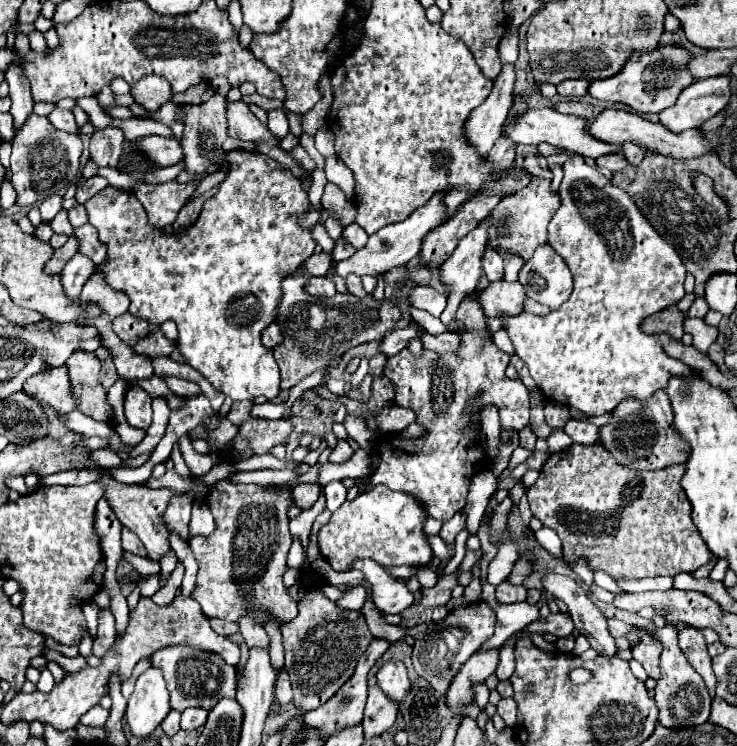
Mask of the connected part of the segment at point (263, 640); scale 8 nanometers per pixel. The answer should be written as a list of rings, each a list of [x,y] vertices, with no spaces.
[[[248,616],[240,618],[238,624],[240,624],[242,636],[244,636],[248,648],[264,648],[264,650],[270,650],[270,638],[268,638],[266,630],[260,624],[254,624],[254,620],[250,620]]]

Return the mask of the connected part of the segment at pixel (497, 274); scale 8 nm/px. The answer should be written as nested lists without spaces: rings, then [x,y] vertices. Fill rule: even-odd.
[[[490,250],[484,252],[482,268],[484,268],[488,282],[496,282],[496,280],[504,278],[504,260],[500,258],[500,254],[496,256],[496,252],[490,252]]]

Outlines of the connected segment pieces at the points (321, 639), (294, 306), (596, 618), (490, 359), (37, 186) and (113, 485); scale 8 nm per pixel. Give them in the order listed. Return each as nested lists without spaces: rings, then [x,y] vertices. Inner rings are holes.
[[[304,570],[300,582],[306,588],[306,598],[298,604],[300,614],[284,624],[280,632],[286,652],[286,670],[294,690],[294,706],[298,712],[308,712],[332,698],[352,678],[358,658],[372,642],[372,634],[360,612],[340,610],[322,594],[320,586],[314,584],[312,570]]]
[[[300,270],[292,280],[282,282],[284,298],[278,308],[278,324],[282,328],[284,344],[274,348],[274,358],[280,366],[280,388],[290,390],[300,380],[310,376],[314,370],[330,366],[334,356],[346,354],[350,348],[382,340],[388,332],[394,330],[396,322],[400,320],[400,310],[384,300],[382,304],[376,302],[372,296],[364,300],[356,300],[352,294],[336,294],[334,298],[318,298],[304,292],[306,272]]]
[[[546,574],[544,590],[554,594],[558,600],[562,600],[568,606],[574,626],[580,630],[580,634],[584,634],[590,640],[592,648],[600,656],[616,656],[618,648],[614,644],[614,638],[608,632],[606,618],[594,606],[594,602],[590,600],[590,596],[584,592],[580,584],[576,584],[568,576]]]
[[[478,286],[470,296],[466,296],[458,306],[454,320],[448,324],[448,332],[456,332],[460,336],[460,348],[456,348],[456,352],[436,354],[424,350],[422,356],[414,356],[408,348],[404,348],[396,356],[388,358],[384,366],[384,376],[392,382],[396,392],[394,404],[412,408],[416,412],[416,424],[422,424],[426,436],[416,440],[404,440],[400,438],[400,434],[378,438],[380,462],[374,474],[370,476],[368,490],[378,484],[388,486],[390,490],[404,490],[414,496],[418,504],[424,504],[424,510],[430,518],[436,518],[440,522],[450,520],[456,512],[464,508],[472,478],[484,468],[488,468],[488,456],[478,452],[480,442],[468,432],[464,432],[470,422],[480,424],[480,410],[488,404],[494,404],[498,408],[502,430],[520,432],[528,426],[530,420],[528,390],[520,378],[510,380],[504,374],[510,356],[496,348],[492,334],[488,332],[488,322],[478,300],[480,292],[482,288]],[[474,396],[480,398],[480,408],[464,412],[468,400]],[[420,440],[424,440],[422,452]],[[406,454],[410,454],[408,460]],[[406,474],[410,474],[408,490]]]
[[[32,114],[22,130],[12,140],[12,186],[16,190],[18,206],[32,206],[48,196],[64,196],[66,188],[76,182],[80,168],[82,140],[80,134],[56,130],[48,118]]]
[[[102,476],[98,480],[104,488],[106,488],[106,498],[112,506],[112,510],[116,512],[118,520],[128,526],[144,544],[144,548],[148,550],[148,556],[150,560],[162,560],[164,554],[168,554],[172,548],[170,548],[170,540],[168,540],[168,530],[166,526],[162,524],[162,512],[164,508],[168,506],[170,498],[172,498],[172,492],[168,488],[160,488],[160,490],[152,490],[152,488],[146,488],[146,486],[138,486],[138,484],[120,484],[116,480],[112,480],[110,476]]]

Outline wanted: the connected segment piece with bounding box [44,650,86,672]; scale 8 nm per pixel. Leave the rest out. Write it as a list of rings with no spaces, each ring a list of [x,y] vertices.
[[[44,650],[44,656],[46,656],[48,660],[58,662],[66,672],[76,672],[76,670],[80,670],[80,668],[86,668],[86,658],[82,658],[82,656],[66,658],[66,656],[62,656],[62,654],[54,652],[54,650]]]

